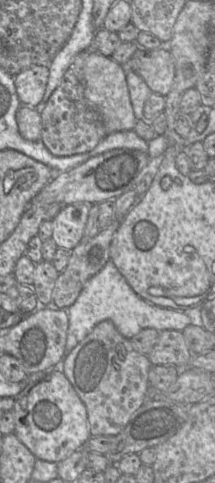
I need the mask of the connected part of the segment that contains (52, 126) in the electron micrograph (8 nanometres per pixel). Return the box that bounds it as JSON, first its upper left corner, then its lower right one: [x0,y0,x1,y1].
[41,50,107,157]

